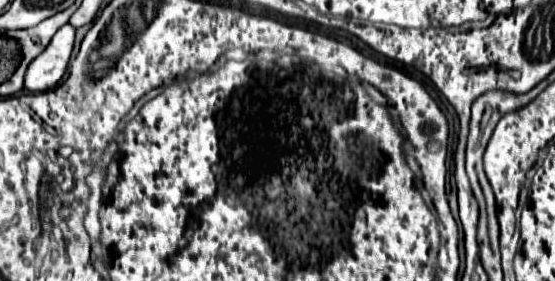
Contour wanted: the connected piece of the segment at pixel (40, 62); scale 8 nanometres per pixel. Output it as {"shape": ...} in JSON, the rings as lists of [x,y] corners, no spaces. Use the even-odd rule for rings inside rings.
{"shape":[[[64,24],[48,44],[48,48],[36,56],[24,76],[24,90],[44,92],[54,88],[66,72],[74,46],[74,28]]]}

